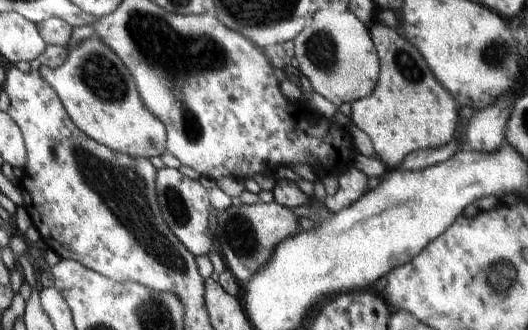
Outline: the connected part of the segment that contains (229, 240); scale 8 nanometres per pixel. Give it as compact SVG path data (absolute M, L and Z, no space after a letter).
M275 201L267 204L231 205L225 212L217 214L216 249L221 254L225 268L232 273L239 284L246 285L253 275L268 263L275 247L299 232L301 232L299 217L292 209Z

